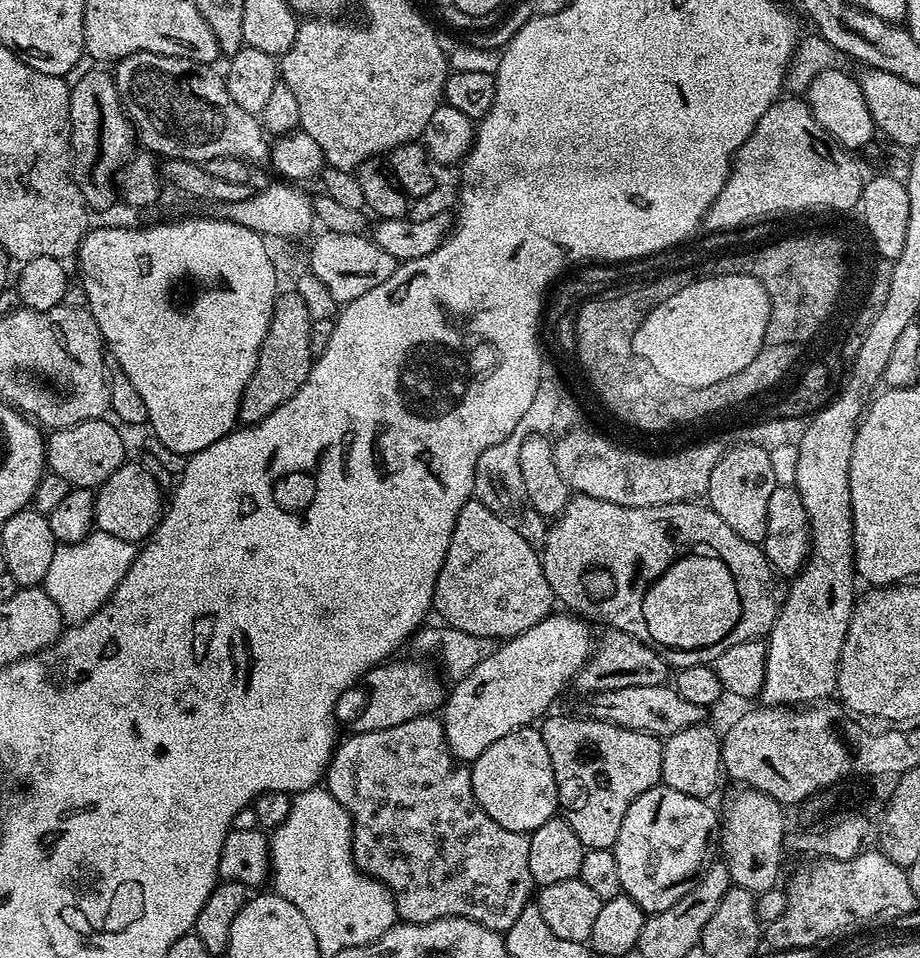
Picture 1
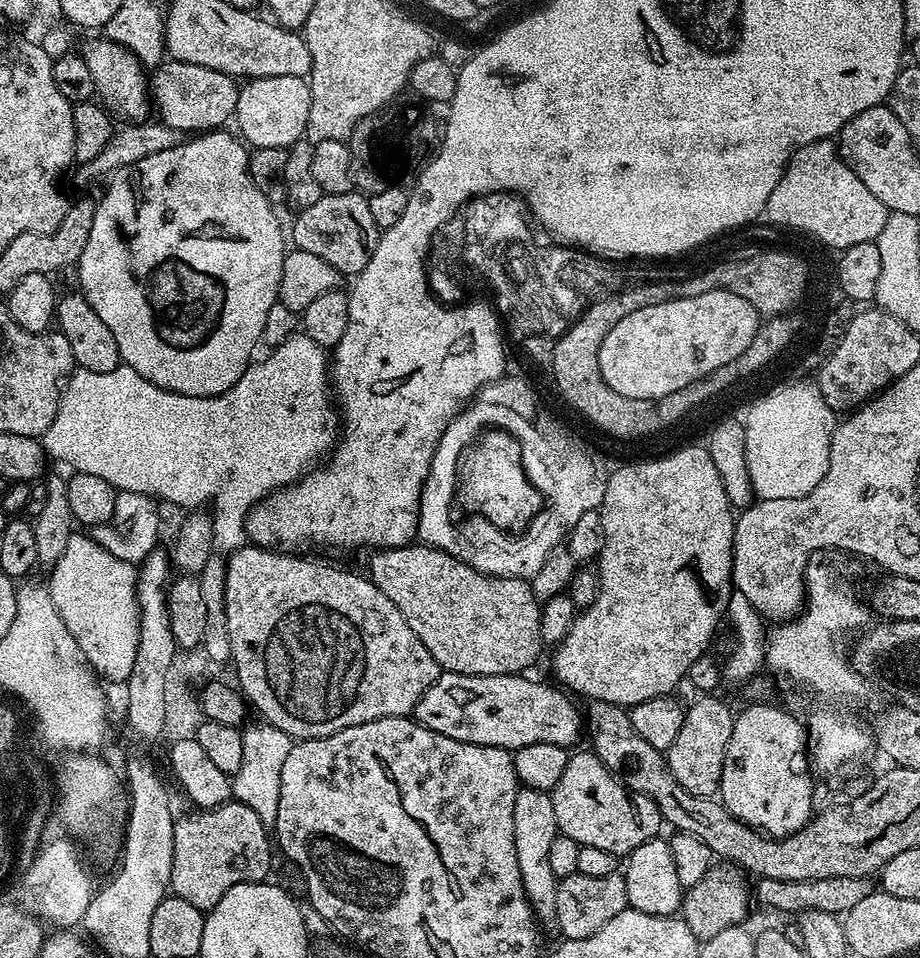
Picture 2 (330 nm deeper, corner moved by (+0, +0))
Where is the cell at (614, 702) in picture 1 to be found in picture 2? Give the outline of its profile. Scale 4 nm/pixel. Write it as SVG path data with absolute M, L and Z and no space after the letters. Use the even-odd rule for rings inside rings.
M441 671L440 676L418 698L418 706L414 719L422 726L434 730L438 734L446 734L446 738L458 738L458 742L470 742L482 746L507 748L515 750L522 746L534 746L534 742L550 742L554 746L566 749L582 736L582 712L572 705L573 697L565 691L539 684L536 680L527 680L527 675L514 676L467 676L461 672Z

